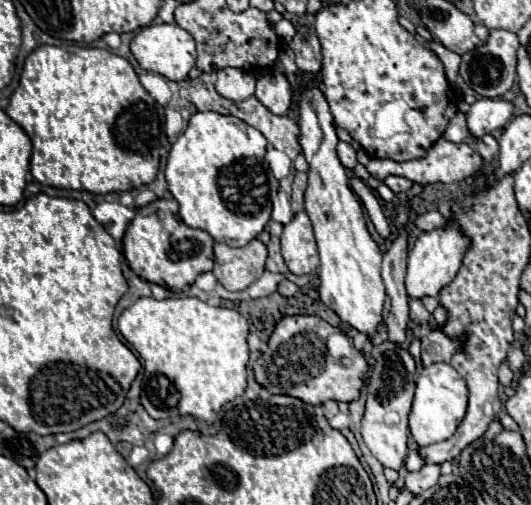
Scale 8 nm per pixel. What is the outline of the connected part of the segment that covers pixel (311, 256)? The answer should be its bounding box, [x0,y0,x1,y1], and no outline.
[281,211,319,275]

